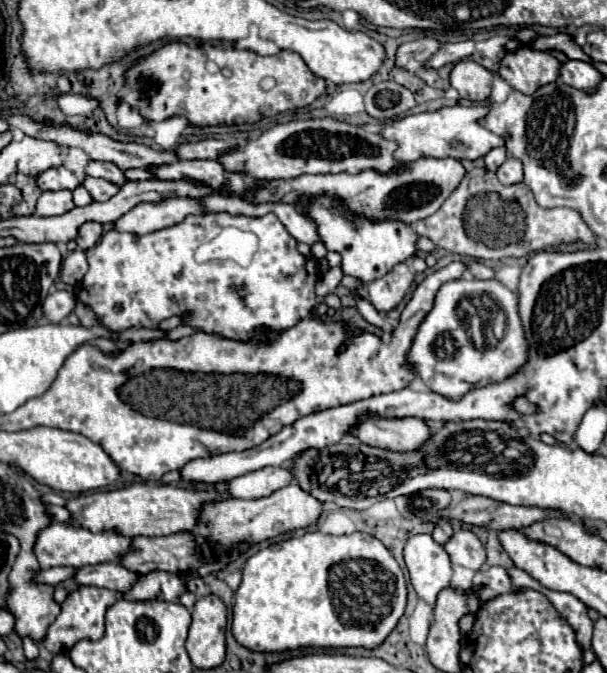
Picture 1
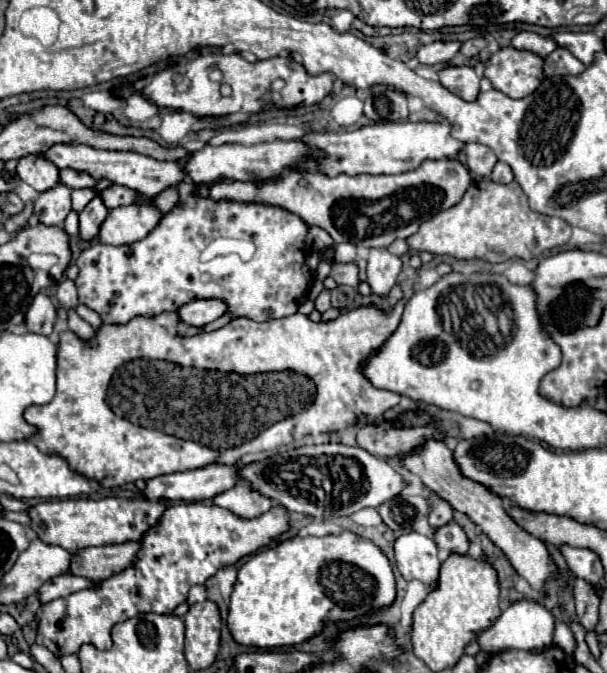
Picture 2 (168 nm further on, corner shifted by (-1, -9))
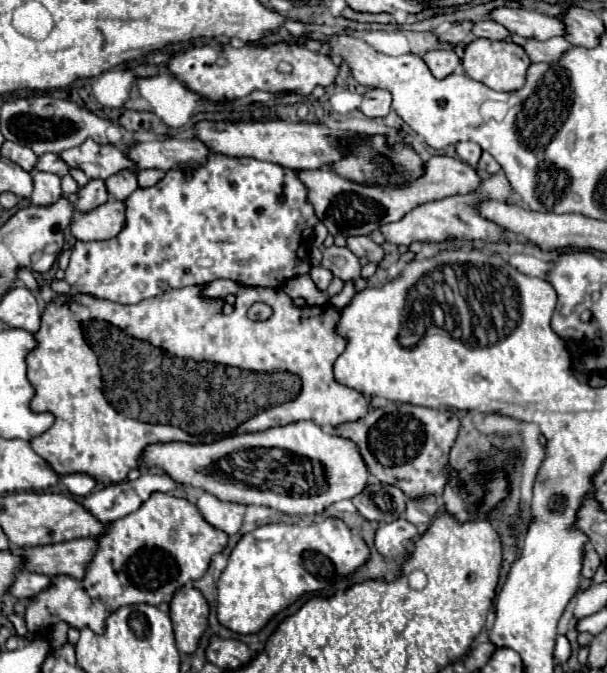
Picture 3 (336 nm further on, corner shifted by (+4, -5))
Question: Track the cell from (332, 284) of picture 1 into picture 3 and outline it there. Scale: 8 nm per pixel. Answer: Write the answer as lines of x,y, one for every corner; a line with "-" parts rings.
333,245
333,247
323,249
321,265
343,281
355,281
355,279
359,279
359,273
361,273
359,259
347,247

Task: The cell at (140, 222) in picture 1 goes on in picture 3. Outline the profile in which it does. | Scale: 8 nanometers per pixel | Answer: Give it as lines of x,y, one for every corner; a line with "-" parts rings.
107,201
91,213
75,215
71,233
79,241
107,241
121,233
125,227
125,205
123,201

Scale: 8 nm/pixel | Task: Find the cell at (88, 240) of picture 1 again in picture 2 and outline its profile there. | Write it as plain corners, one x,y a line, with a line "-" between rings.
96,195
80,213
80,237
86,241
96,237
106,215
108,215
108,209
104,201
100,201
100,195

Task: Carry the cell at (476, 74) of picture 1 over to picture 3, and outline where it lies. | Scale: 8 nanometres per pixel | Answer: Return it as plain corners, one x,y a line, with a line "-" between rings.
441,49
441,51
431,51
423,55
423,61
427,63
429,71
437,79
445,79
451,73
455,73
461,67
461,59
455,55
453,49

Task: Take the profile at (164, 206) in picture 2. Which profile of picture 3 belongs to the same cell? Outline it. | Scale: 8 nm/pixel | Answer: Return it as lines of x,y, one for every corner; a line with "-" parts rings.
159,169
139,171
139,187
141,187
141,189
153,187
153,185
157,185
157,183
159,183
163,177
165,177
165,173
163,173
163,171
159,171

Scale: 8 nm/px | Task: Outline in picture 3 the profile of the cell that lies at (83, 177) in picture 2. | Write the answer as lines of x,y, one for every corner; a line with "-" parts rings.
45,153
43,157
39,157
35,169
37,169
37,171
49,171
49,173
55,173
55,175
59,175
59,177
69,175
69,167
67,167
65,161
63,161
59,155
55,155
55,153

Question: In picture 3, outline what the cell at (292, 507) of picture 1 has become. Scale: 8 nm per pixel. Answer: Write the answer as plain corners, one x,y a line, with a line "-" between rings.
153,493
135,513
117,519
99,537
99,549
81,581
53,577
51,589
31,599
25,611
25,639
35,641
41,631
57,623
67,623
77,631
89,627
95,635
103,635
107,617
119,607
169,603
177,587
205,575
211,557
221,553
227,543
229,535
209,525
193,503
167,493

